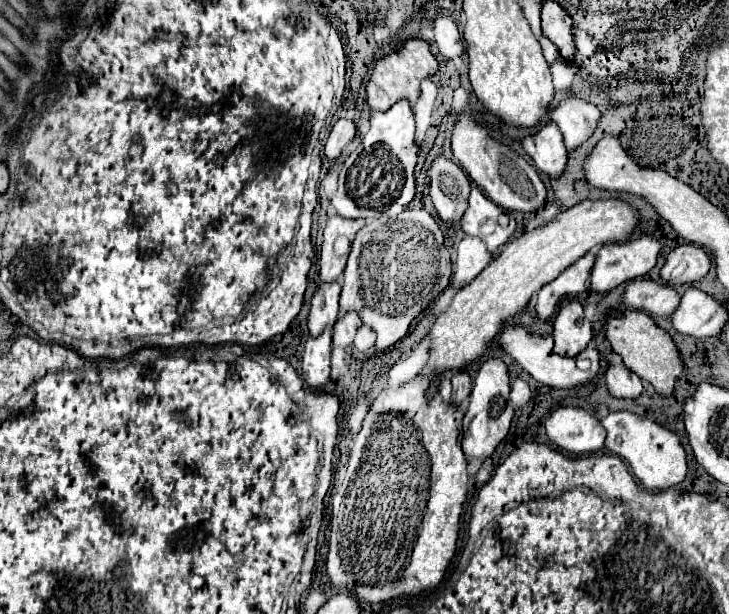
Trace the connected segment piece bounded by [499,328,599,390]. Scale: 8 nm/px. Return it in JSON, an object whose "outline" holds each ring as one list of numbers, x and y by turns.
{"outline":[[505,328,499,336,499,344,503,346,503,350,507,350,519,364,523,370,527,370,537,382,541,384,547,384,551,388,561,388,561,390,567,390,567,388,579,388,579,386,585,386,589,382,593,382,593,378,599,374,599,350,589,346,585,348,577,358,589,358,591,360,591,370,589,372,583,372,575,366,575,360,577,358,565,358,565,356,559,356,553,352,553,338,547,336,547,338,539,338,539,336,531,336,525,328]]}

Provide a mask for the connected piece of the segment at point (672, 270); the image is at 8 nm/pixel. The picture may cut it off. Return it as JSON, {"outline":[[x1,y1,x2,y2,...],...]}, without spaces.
{"outline":[[681,244,673,248,659,272,661,282,667,286,683,286,699,282,711,268,709,254,697,244]]}

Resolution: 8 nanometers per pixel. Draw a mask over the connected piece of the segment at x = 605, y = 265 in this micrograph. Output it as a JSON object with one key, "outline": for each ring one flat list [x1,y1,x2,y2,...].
{"outline":[[639,236,639,238,631,238,623,244,605,244,597,256,595,256,595,264,591,268,591,290,597,294,605,294,609,290,613,290,619,284,625,284,629,280,641,278,645,276,657,262,657,256,661,252,661,242,655,240,653,236]]}

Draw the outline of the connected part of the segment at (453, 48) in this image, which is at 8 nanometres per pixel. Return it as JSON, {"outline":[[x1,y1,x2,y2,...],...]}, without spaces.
{"outline":[[441,16,435,20,433,28,435,28,435,42,445,58,461,58,465,54,465,40,461,38,457,24,453,20]]}

